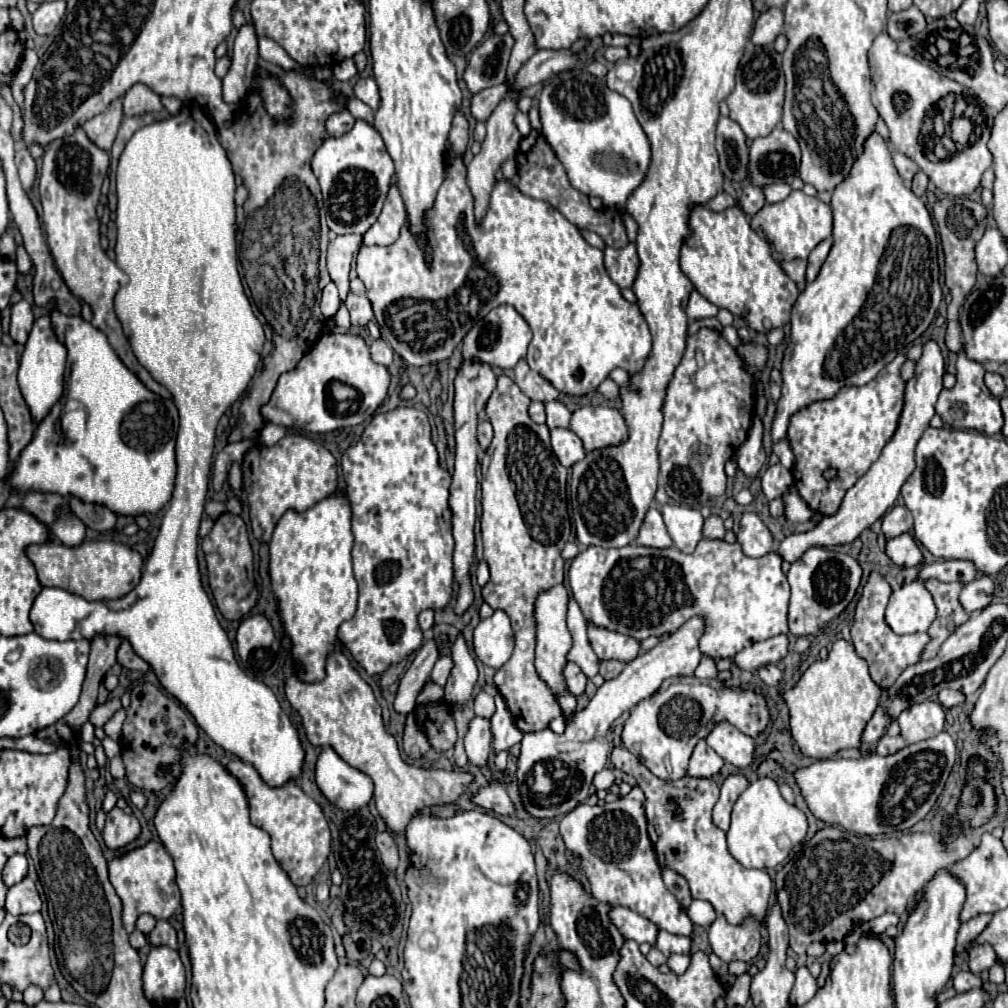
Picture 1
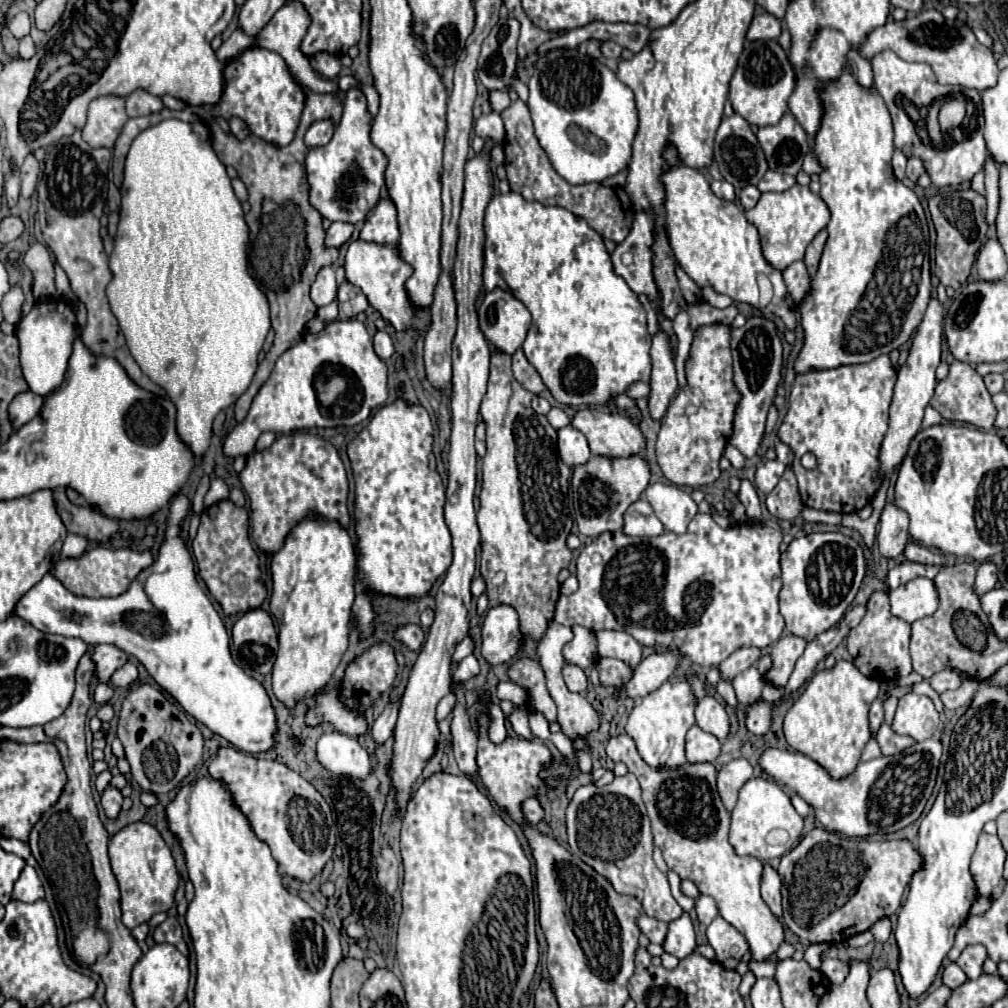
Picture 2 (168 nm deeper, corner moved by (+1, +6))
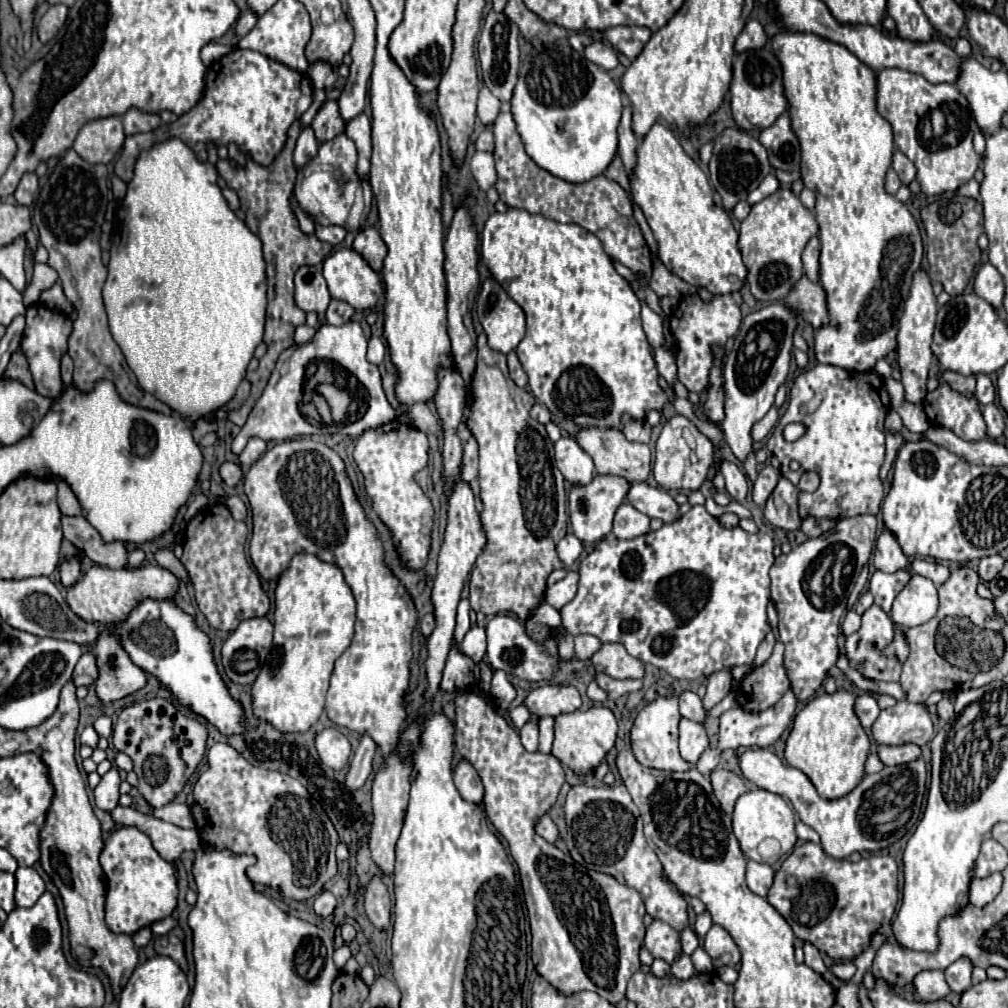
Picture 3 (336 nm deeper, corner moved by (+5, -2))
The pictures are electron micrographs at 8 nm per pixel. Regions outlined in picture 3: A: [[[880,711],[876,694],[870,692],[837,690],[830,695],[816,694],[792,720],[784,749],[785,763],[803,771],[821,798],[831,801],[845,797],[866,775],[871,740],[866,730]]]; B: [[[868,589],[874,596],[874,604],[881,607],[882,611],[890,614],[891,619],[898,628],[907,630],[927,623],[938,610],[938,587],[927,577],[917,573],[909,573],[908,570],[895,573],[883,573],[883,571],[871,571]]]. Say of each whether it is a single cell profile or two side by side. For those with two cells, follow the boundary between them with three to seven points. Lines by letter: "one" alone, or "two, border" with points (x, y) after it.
A: two, border (856, 693), (853, 706), (854, 714), (865, 730)
B: two, border (911, 573), (908, 580), (894, 597), (891, 603), (890, 614)

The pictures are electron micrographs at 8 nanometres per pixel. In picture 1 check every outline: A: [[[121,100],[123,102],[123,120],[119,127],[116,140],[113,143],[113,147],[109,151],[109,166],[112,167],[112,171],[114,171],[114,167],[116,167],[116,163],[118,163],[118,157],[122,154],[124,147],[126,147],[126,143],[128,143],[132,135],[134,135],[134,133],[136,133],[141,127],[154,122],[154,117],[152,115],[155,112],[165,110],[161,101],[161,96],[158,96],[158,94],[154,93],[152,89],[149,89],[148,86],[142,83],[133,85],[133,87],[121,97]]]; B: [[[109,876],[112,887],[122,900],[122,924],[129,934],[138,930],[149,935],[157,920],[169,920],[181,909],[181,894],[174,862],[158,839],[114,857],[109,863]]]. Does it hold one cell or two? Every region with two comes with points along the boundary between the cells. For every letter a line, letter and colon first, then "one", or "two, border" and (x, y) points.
A: two, border (152, 114), (137, 115), (123, 116)
B: two, border (157, 919), (151, 914), (143, 913), (135, 922), (136, 929)

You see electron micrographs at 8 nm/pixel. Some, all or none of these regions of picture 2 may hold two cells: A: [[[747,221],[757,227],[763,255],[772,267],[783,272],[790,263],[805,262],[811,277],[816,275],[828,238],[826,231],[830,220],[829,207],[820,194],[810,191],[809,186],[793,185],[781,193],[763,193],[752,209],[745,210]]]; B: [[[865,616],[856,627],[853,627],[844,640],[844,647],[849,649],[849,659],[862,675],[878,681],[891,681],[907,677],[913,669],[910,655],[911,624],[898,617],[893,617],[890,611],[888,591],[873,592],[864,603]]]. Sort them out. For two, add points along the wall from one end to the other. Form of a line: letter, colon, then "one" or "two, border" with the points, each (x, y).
A: two, border (825, 229), (823, 228), (808, 243), (803, 259)
B: one

